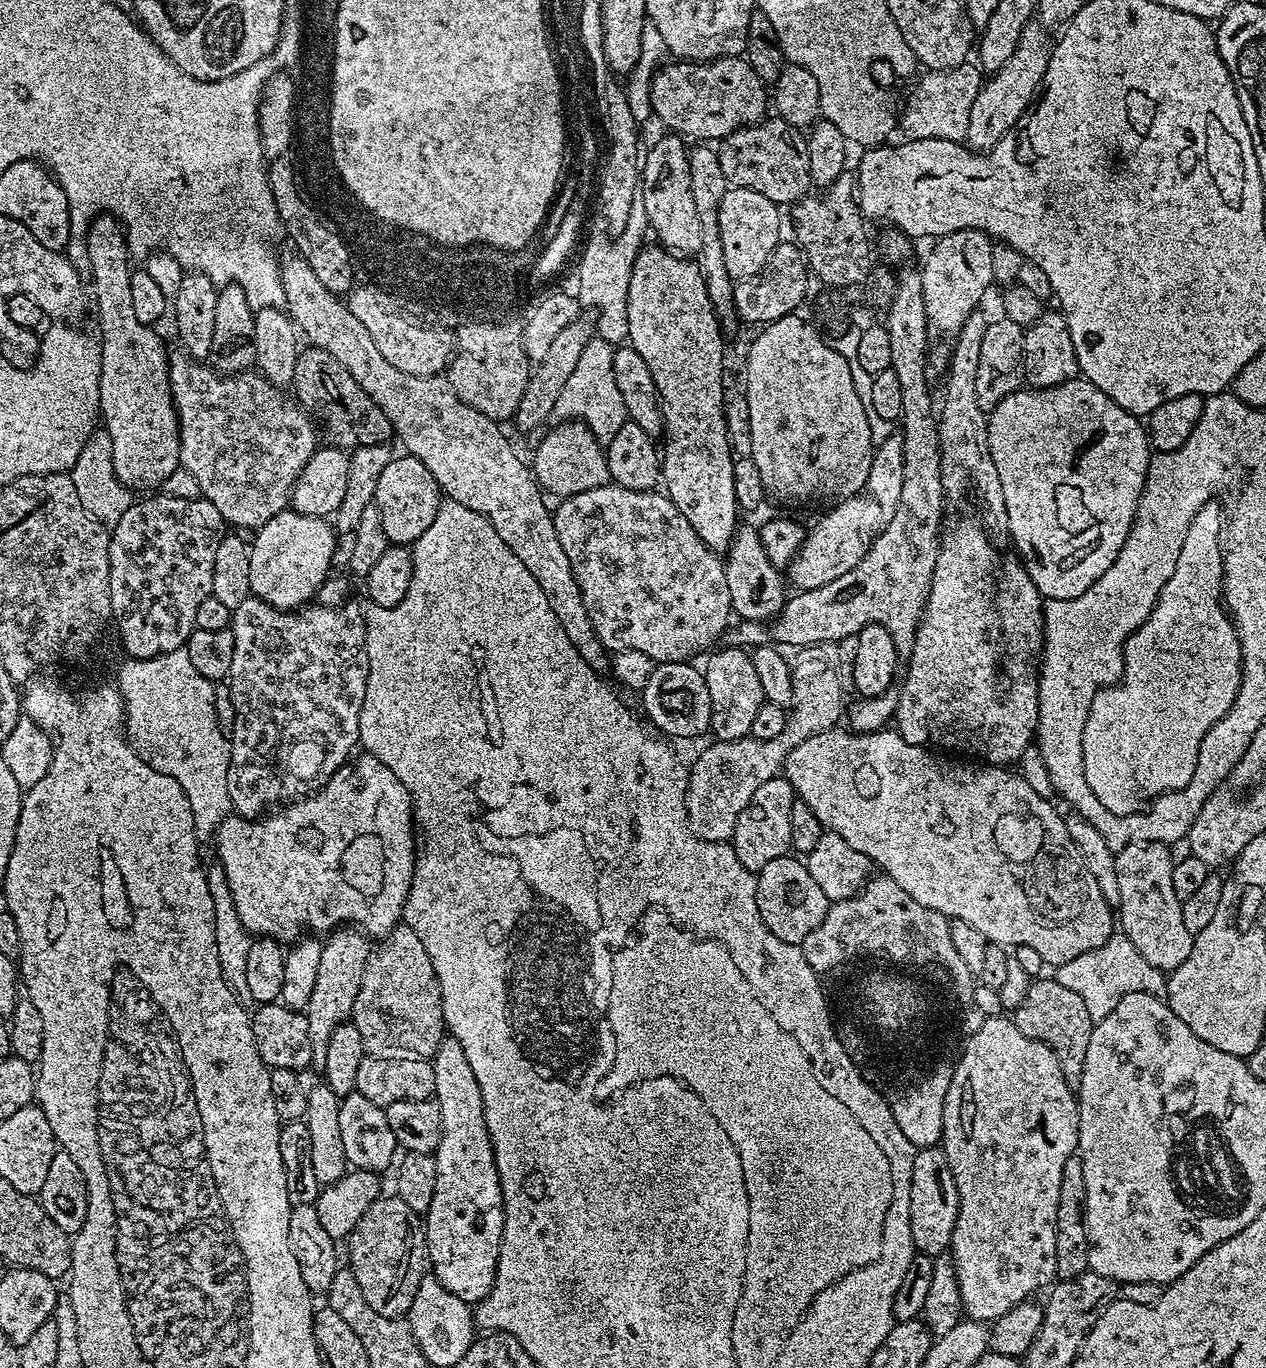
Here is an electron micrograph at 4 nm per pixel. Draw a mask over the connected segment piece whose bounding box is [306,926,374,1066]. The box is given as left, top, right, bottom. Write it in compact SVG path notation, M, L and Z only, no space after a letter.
M352 926L335 929L325 940L328 941L320 944L322 962L318 962L318 979L306 1009L310 1026L312 1064L316 1066L323 1066L326 1062L326 1046L330 1046L330 1034L334 1034L338 1026L351 1021L354 998L358 998L362 986L362 974L366 974L368 958L374 951L369 937Z

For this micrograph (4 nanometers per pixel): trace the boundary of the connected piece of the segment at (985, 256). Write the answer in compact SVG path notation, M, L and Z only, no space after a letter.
M954 230L954 234L946 234L935 241L936 244L928 252L924 260L924 268L919 269L922 278L922 302L926 306L926 318L928 319L928 334L933 341L955 341L956 335L962 330L962 326L968 321L969 316L981 307L980 299L988 287L993 287L992 276L993 263L991 262L991 250L994 241L982 230Z

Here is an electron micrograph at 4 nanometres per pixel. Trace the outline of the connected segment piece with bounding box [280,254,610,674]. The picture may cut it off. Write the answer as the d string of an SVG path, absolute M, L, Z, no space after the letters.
M292 254L289 260L285 259L280 265L280 277L284 287L284 303L287 315L297 329L308 339L307 343L313 348L321 348L330 354L330 358L338 358L346 370L350 370L350 378L374 398L376 405L386 414L386 418L392 424L392 431L404 443L403 451L409 456L418 458L430 474L434 474L434 482L438 482L441 493L447 499L454 502L462 502L470 510L482 514L498 530L498 538L510 546L510 550L534 574L534 582L542 586L542 594L550 602L550 610L558 618L562 630L566 630L566 638L582 654L582 658L595 672L604 674L610 668L610 656L602 646L602 642L596 636L594 626L590 622L590 614L586 614L586 606L582 602L582 590L578 590L578 582L570 570L570 558L566 558L566 550L562 550L562 542L558 542L558 530L554 530L552 512L544 505L545 493L536 482L531 467L516 453L514 445L508 441L508 436L503 432L501 425L495 420L486 418L486 414L478 414L466 402L458 398L458 394L450 386L447 375L415 376L414 374L402 374L398 366L390 366L378 346L374 346L374 338L370 338L370 330L350 314L347 303L341 297L335 296L318 279L318 274L310 270L310 266L298 254Z

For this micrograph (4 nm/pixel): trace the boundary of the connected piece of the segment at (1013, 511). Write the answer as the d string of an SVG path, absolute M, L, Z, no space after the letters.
M1077 378L1070 382L1062 382L1053 388L1028 388L1010 394L992 409L988 417L988 453L994 458L994 470L998 470L998 482L1002 482L1002 498L1006 498L1006 531L1012 535L1015 555L1019 557L1024 569L1030 574L1034 586L1038 586L1040 595L1045 601L1069 600L1078 598L1078 594L1086 594L1110 566L1114 566L1114 558L1122 550L1126 538L1132 529L1132 523L1138 510L1140 495L1144 489L1144 476L1148 473L1150 445L1148 433L1141 417L1131 416L1122 406L1118 406L1102 390L1094 387L1090 381Z

